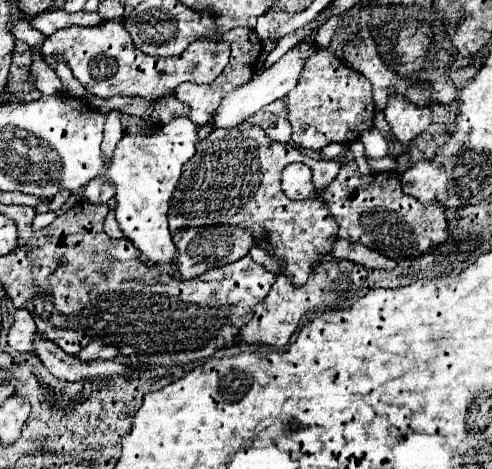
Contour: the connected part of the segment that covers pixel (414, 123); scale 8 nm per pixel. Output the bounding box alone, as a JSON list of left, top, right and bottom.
[384,89,432,143]

